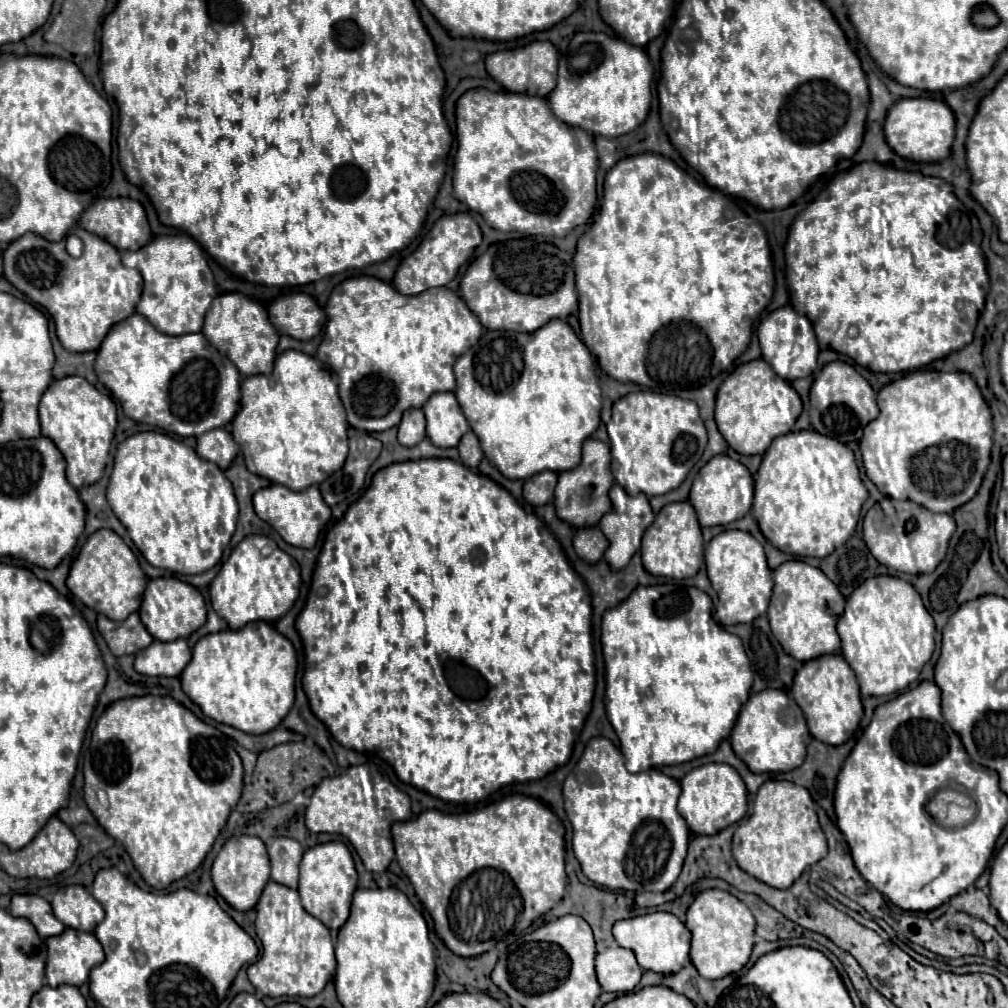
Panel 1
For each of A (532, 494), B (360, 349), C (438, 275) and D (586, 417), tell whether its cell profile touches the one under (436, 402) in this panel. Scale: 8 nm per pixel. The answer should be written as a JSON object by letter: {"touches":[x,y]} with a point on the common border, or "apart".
{"A":"apart","B":{"touches":[437,392]},"C":"apart","D":{"touches":[462,411]}}

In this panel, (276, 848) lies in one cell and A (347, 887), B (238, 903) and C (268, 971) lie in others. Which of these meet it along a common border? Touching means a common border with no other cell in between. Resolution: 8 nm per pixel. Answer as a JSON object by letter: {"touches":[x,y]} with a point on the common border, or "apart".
{"A":{"touches":[298,869]},"B":{"touches":[269,861]},"C":{"touches":[283,884]}}

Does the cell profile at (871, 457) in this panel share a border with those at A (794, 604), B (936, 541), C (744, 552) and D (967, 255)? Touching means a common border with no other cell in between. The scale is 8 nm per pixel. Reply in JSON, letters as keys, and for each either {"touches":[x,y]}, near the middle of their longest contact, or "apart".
{"A":"apart","B":{"touches":[918,504]},"C":"apart","D":{"touches":[915,369]}}

